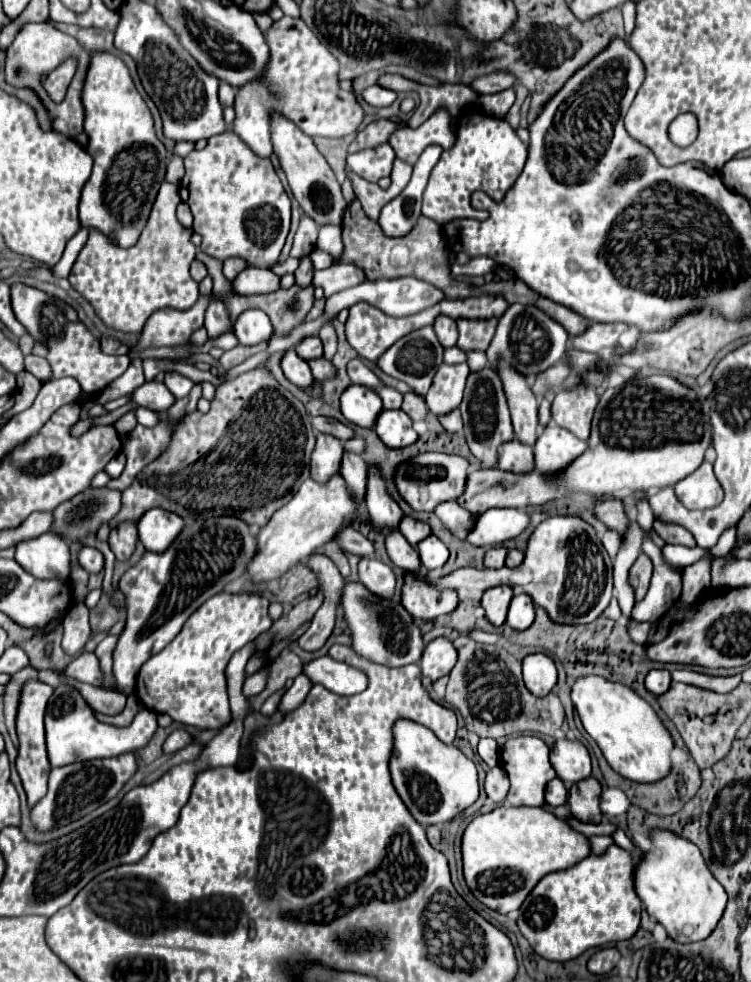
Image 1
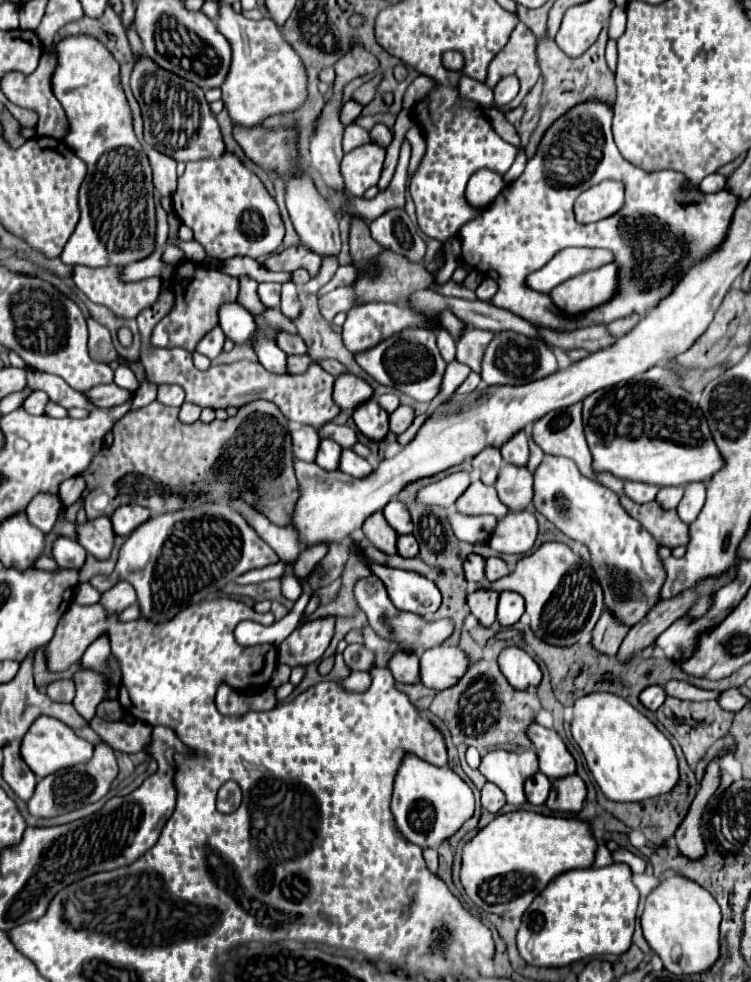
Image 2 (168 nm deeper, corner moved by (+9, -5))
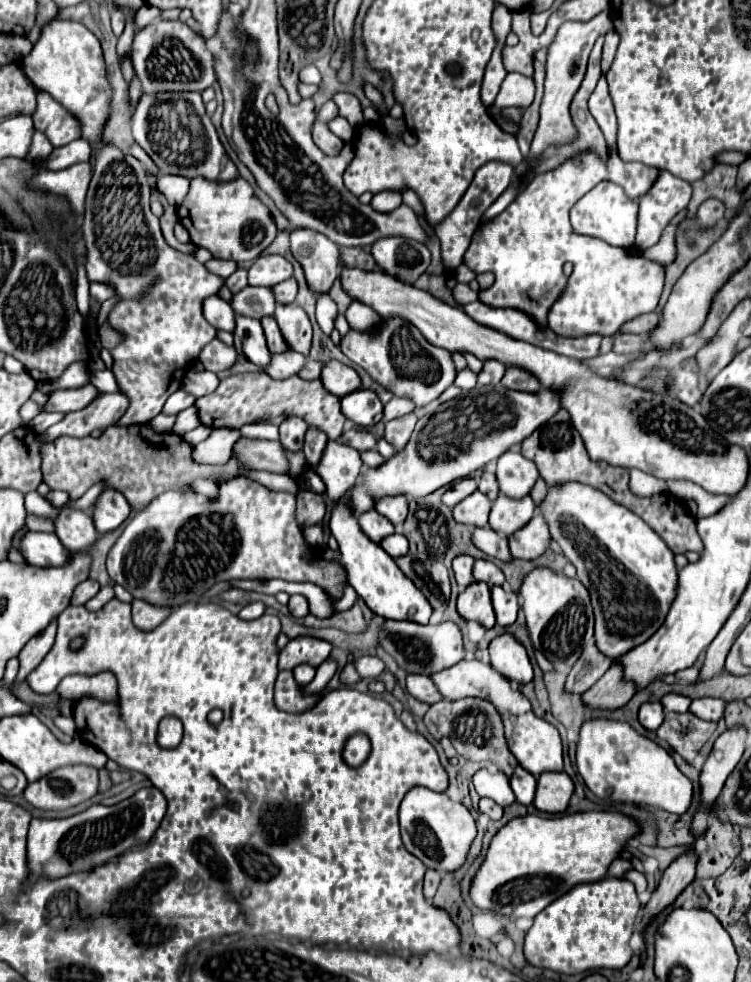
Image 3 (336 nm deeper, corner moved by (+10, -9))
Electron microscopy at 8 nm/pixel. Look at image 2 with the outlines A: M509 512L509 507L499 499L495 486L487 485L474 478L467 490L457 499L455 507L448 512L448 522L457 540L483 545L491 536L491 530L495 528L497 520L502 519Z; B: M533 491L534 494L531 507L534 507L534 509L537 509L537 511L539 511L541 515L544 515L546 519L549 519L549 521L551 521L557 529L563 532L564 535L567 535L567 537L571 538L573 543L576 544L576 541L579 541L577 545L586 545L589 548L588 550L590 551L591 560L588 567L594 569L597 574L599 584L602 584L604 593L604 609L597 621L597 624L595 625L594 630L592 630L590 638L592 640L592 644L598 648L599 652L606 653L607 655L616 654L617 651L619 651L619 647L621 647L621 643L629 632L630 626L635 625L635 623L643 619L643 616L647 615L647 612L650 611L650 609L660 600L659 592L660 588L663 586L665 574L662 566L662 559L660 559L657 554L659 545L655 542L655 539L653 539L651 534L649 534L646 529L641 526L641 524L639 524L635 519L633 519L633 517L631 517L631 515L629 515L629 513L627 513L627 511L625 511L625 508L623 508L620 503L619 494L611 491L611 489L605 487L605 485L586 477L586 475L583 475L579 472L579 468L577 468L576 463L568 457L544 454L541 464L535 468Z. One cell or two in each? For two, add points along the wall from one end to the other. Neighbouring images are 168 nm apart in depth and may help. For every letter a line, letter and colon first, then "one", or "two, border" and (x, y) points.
A: two, border (453, 508), (462, 514), (492, 514), (497, 519)
B: two, border (604, 608), (609, 607), (630, 625)

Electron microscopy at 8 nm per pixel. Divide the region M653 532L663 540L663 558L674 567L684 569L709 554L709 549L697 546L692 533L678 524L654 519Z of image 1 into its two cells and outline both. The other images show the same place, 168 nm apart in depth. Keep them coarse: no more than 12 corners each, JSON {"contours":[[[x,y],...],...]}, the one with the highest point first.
{"contours":[[[654,519],[653,532],[665,545],[697,545],[692,533],[678,524]],[[663,545],[663,558],[680,569],[709,554],[709,549]]]}

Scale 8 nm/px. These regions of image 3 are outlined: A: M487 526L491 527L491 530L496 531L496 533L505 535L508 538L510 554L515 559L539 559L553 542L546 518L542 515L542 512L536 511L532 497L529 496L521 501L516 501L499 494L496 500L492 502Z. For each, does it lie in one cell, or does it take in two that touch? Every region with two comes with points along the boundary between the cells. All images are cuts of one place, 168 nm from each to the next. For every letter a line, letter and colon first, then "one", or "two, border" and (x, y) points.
A: two, border (536, 511), (524, 526), (508, 538)

